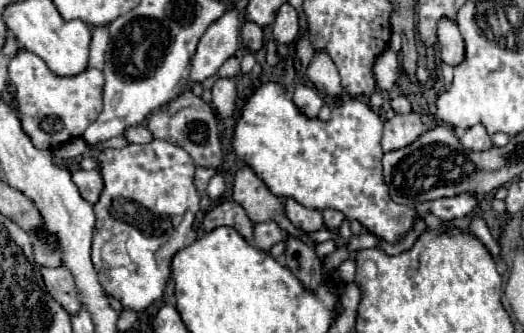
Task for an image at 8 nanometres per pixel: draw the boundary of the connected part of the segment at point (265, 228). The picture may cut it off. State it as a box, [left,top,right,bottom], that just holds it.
[253,221,283,251]

